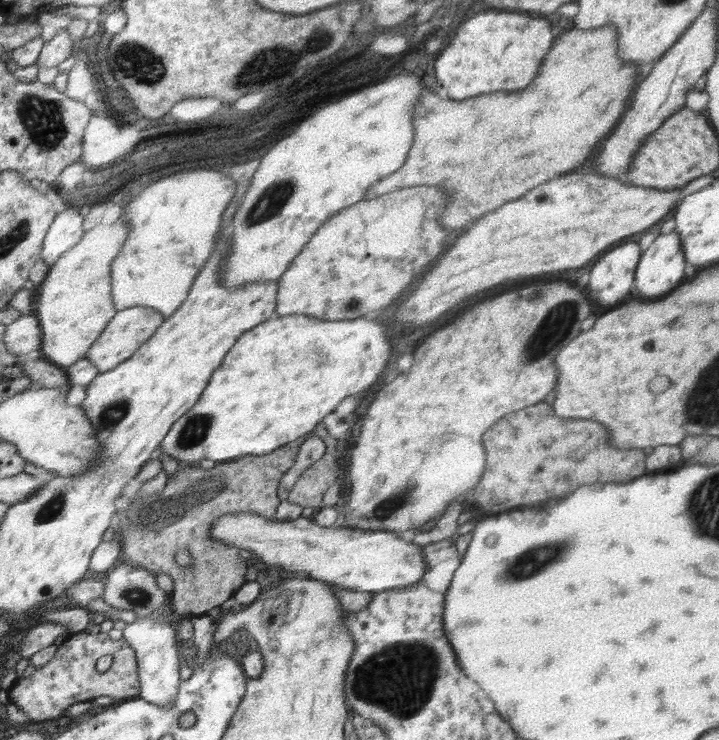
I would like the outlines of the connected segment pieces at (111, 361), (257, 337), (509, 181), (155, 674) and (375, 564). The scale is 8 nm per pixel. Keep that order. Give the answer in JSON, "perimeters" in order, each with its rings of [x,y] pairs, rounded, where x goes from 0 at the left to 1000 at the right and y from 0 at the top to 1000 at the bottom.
{"perimeters":[[[[203,414],[182,415],[170,419],[170,422],[164,420],[164,427],[157,430],[159,438],[153,438],[153,443],[146,443],[142,447],[139,457],[125,469],[124,476],[118,481],[120,485],[128,488],[128,492],[136,497],[138,505],[156,501],[157,497],[178,486],[229,436],[229,428],[223,422]]],[[[403,426],[381,428],[341,449],[337,459],[330,459],[331,470],[314,481],[314,492],[293,508],[281,541],[275,539],[275,551],[259,557],[253,568],[246,568],[248,573],[241,573],[242,584],[235,584],[223,600],[223,616],[245,622],[249,631],[277,630],[282,620],[317,624],[334,616],[373,615],[428,588],[453,559],[467,554],[473,541],[515,524],[531,508],[545,478],[545,465],[540,462],[537,438],[526,432],[534,430],[448,435],[439,428]]],[[[840,34],[828,39],[796,38],[793,43],[782,46],[776,54],[771,54],[771,65],[765,65],[765,76],[759,76],[759,86],[754,85],[751,96],[747,97],[745,107],[734,118],[729,118],[723,124],[704,126],[686,124],[676,130],[662,130],[662,132],[645,135],[612,135],[609,128],[598,124],[598,146],[581,146],[581,200],[576,200],[576,211],[570,211],[570,222],[565,222],[565,227],[559,227],[559,232],[548,232],[548,238],[540,238],[537,243],[531,243],[531,249],[526,249],[526,254],[520,254],[520,259],[515,259],[515,265],[509,265],[509,270],[520,268],[520,265],[531,265],[556,254],[567,254],[567,251],[612,251],[620,254],[626,259],[626,265],[631,265],[631,270],[626,273],[626,281],[620,281],[620,286],[615,286],[615,303],[620,303],[623,308],[645,308],[656,297],[672,295],[676,289],[687,286],[704,274],[715,270],[726,269],[726,265],[741,258],[741,254],[751,253],[757,246],[762,247],[765,241],[776,239],[776,235],[793,234],[793,230],[809,224],[821,208],[826,205],[826,200],[851,178],[851,173],[860,168],[860,162],[866,159],[868,143],[876,138],[879,122],[882,122],[882,108],[885,108],[885,89],[879,85],[866,82],[860,73],[861,43],[851,34]]],[[[225,820],[225,823],[216,824],[209,832],[200,835],[192,832],[186,842],[175,845],[171,851],[172,865],[189,882],[195,922],[193,942],[217,954],[225,954],[225,958],[243,946],[252,922],[246,877],[249,861],[242,855],[242,847],[231,836],[235,824],[238,823]]],[[[317,693],[300,701],[291,716],[298,730],[307,730],[320,738],[349,743],[352,757],[363,757],[370,765],[385,765],[401,776],[421,773],[437,784],[452,784],[470,795],[529,800],[558,796],[580,788],[598,768],[591,761],[590,739],[562,731],[552,720],[538,716],[512,716],[481,712],[449,712],[433,700],[416,699],[409,703],[384,704],[350,693]]]]}

